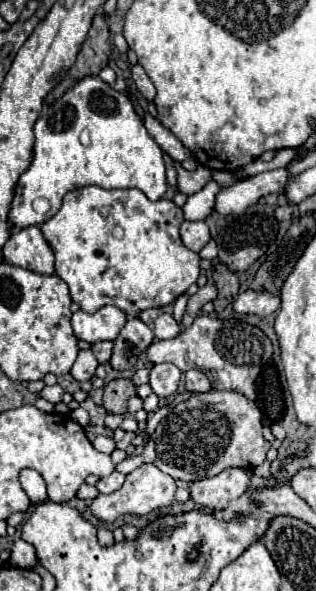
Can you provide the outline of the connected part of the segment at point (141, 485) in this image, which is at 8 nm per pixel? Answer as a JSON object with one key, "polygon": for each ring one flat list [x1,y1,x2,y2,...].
{"polygon":[[142,464,140,468,136,468,134,472,130,472,126,476,126,482,120,490,104,496,104,494,98,494,96,500,92,502,90,510,94,516,98,516,102,522,114,522,118,516,122,514,134,514,134,516,144,516,144,514,150,514,152,510,156,508,164,508,164,506,170,506,174,502,174,490,176,490,176,484,174,484,174,478,164,474,160,468,156,468,154,464]]}

